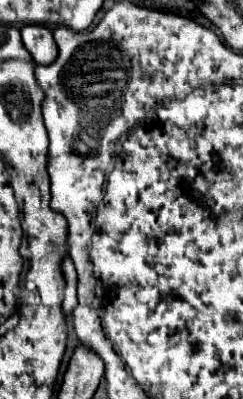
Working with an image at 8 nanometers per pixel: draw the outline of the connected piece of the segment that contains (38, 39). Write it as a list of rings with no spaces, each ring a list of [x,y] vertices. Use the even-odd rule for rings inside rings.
[[[28,25],[28,27],[22,27],[20,31],[22,31],[24,47],[30,51],[36,65],[50,65],[56,59],[58,47],[48,27]]]

